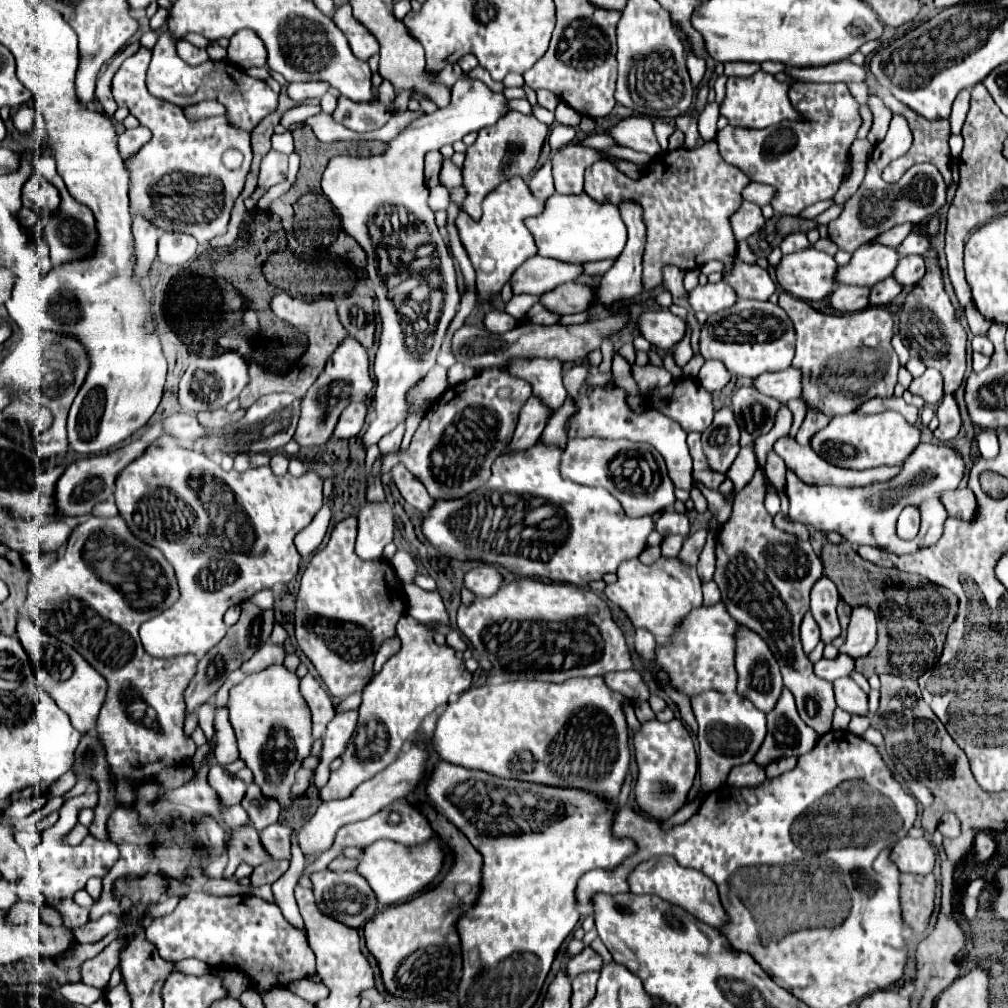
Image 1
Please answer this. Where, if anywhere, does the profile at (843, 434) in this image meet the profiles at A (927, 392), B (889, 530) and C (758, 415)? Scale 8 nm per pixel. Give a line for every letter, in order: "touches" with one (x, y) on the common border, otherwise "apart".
A: apart
B: touches (910, 454)
C: apart

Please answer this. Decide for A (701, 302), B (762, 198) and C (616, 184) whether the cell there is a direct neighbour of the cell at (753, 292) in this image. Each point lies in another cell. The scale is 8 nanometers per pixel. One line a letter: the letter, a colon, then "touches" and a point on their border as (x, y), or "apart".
A: touches (732, 287)
B: apart
C: touches (733, 269)

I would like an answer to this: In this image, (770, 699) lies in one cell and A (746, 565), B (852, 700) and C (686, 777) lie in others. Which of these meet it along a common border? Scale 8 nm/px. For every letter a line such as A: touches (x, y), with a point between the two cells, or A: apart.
A: touches (769, 650)
B: apart
C: apart

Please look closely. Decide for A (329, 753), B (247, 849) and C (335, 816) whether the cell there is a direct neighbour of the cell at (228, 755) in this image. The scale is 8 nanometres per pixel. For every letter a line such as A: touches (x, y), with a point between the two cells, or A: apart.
A: apart
B: apart
C: apart

